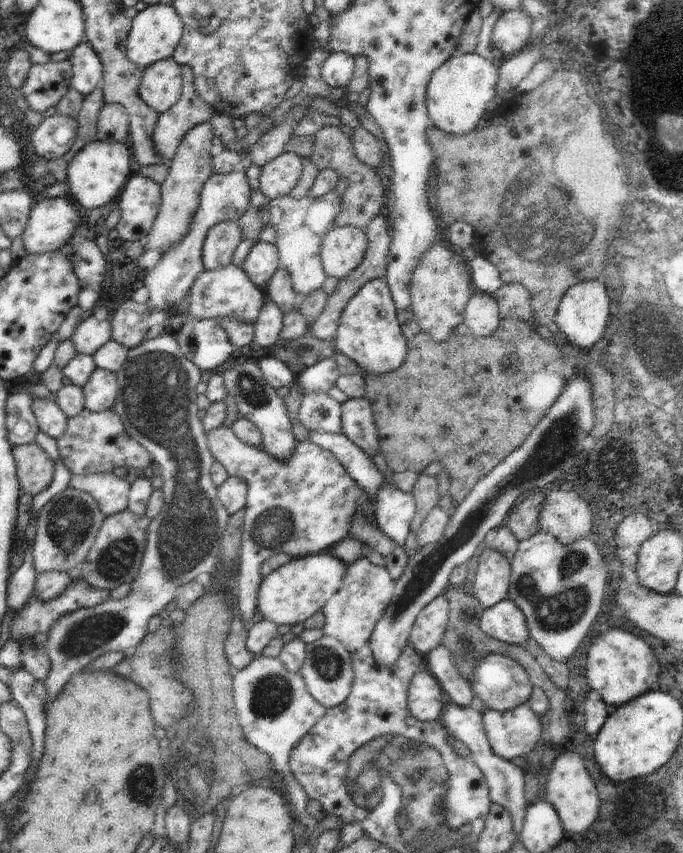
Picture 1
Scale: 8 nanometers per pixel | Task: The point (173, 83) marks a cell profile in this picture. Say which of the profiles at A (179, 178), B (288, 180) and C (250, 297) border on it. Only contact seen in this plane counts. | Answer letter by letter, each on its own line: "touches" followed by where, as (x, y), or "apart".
A: apart
B: apart
C: apart

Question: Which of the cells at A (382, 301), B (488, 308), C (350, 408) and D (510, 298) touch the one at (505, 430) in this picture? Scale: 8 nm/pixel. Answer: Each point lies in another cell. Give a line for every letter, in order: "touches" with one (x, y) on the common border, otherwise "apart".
A: touches (394, 369)
B: touches (486, 336)
C: touches (374, 421)
D: touches (516, 318)

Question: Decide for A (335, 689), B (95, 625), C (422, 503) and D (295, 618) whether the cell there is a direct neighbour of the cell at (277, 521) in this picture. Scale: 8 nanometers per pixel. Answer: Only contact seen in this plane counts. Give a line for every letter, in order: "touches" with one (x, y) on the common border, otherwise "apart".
A: apart
B: touches (209, 448)
C: apart
D: touches (311, 554)

